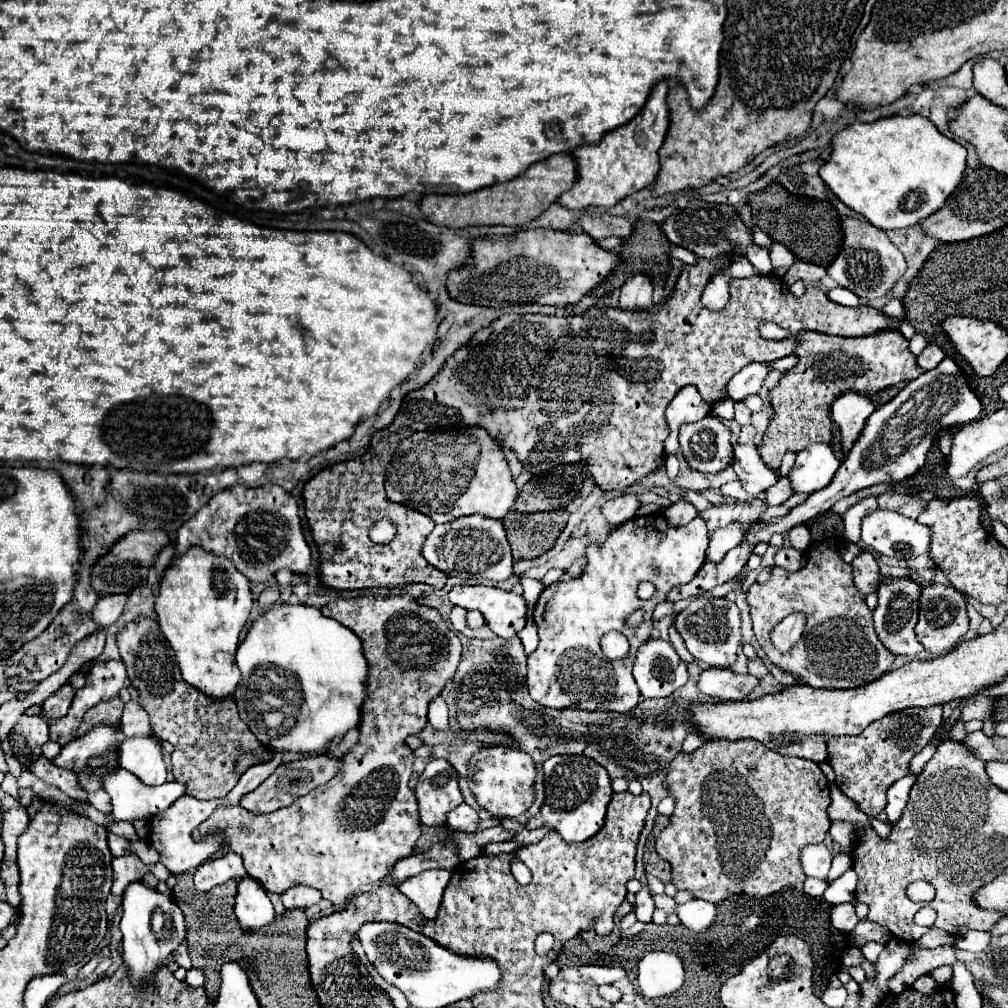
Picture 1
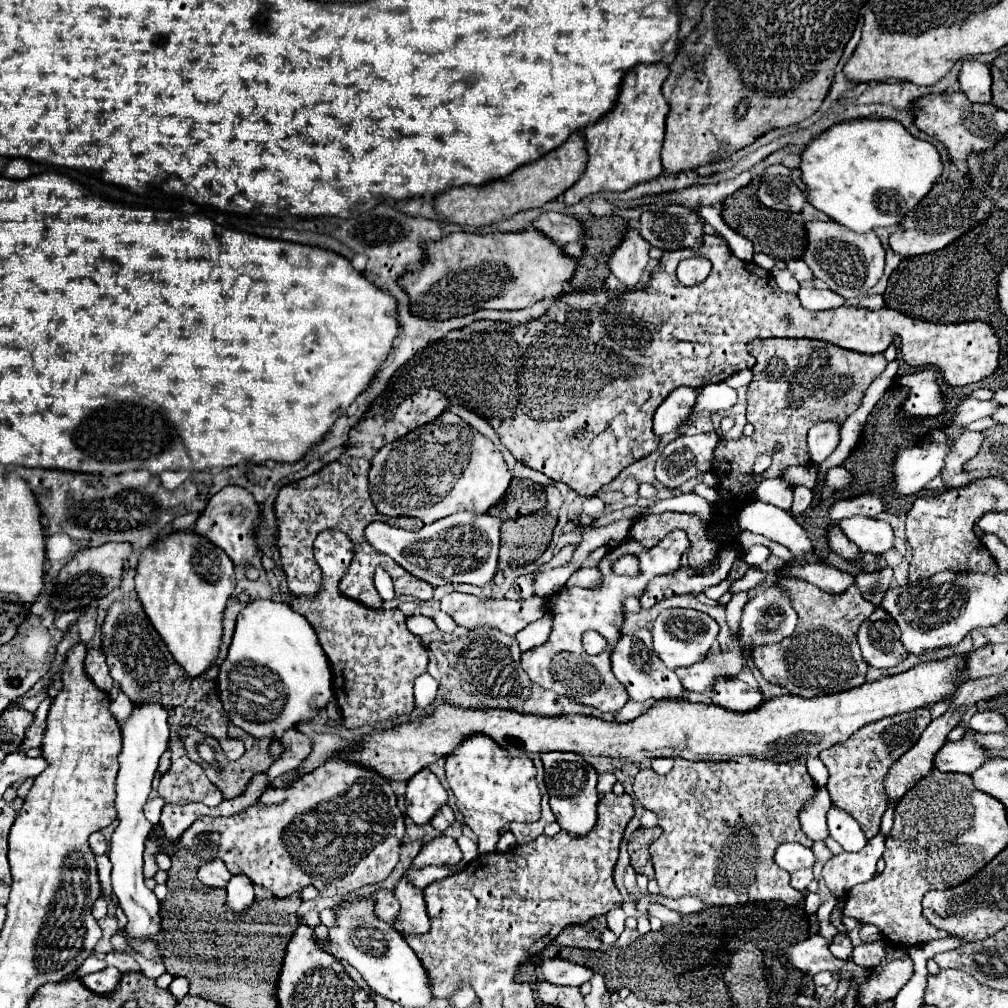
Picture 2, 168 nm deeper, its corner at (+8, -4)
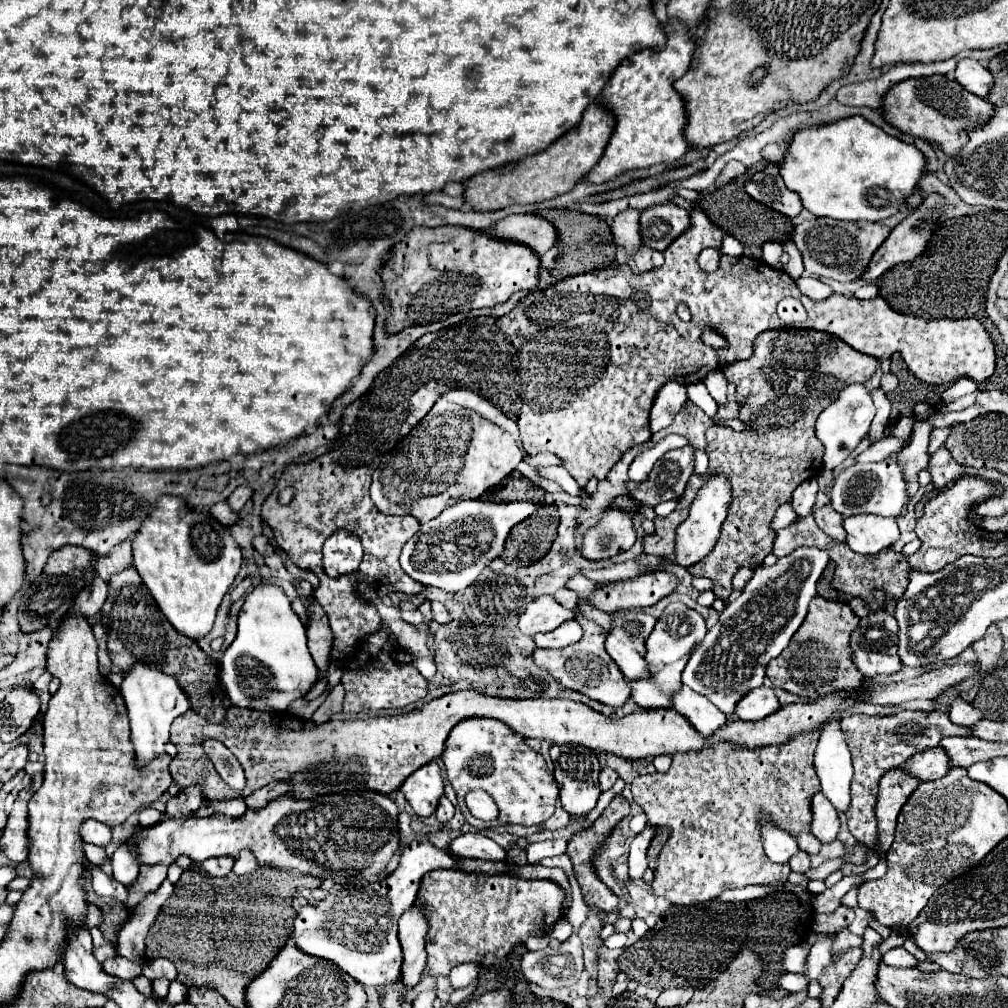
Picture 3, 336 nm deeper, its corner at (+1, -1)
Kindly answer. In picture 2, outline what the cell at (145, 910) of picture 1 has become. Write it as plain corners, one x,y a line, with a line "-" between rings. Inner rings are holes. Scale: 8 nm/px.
147,698
143,704
137,704
131,716
125,720
123,728
123,750
119,754
119,776
117,776
117,816
119,826
115,828
109,844
109,860
113,864
111,872
111,886
117,902
121,904
127,916
127,932
131,938
147,940
155,932
159,932
159,902
155,894
145,886
143,878
143,848
145,840
149,838
153,826
143,816
143,804
151,792
151,782
157,770
157,762
161,754
167,750
169,740
169,724
167,724
167,710
163,708
159,698

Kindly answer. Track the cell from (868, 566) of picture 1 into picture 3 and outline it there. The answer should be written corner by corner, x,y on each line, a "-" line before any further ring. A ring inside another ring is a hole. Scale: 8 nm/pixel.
830,505
818,509
818,511
814,513
814,519
816,519
818,527
820,527
826,535
830,535
834,541
846,543
846,531
844,531
844,525
842,525
842,519
844,519
844,517
842,517
840,513
836,513

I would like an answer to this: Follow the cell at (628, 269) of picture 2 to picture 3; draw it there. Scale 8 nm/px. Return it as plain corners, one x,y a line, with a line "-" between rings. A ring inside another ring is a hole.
628,209
624,213
618,213
612,221
612,233
618,245
624,247
628,257
634,257
642,247
640,237
640,211

